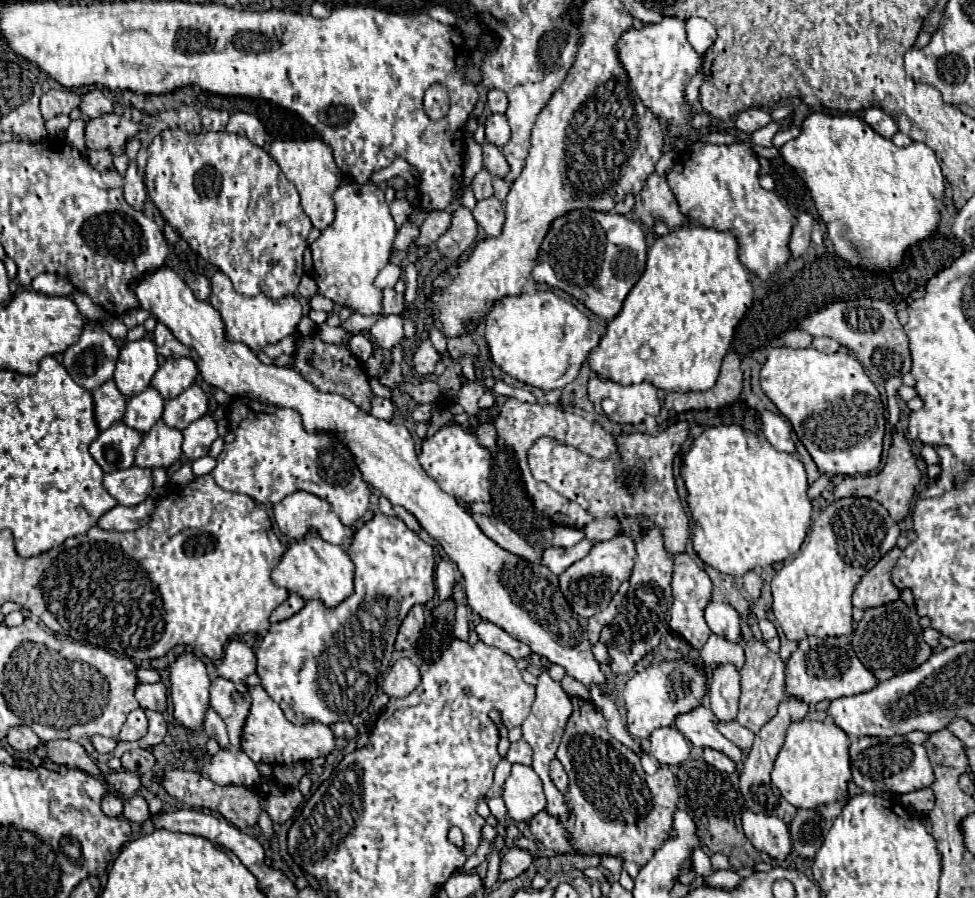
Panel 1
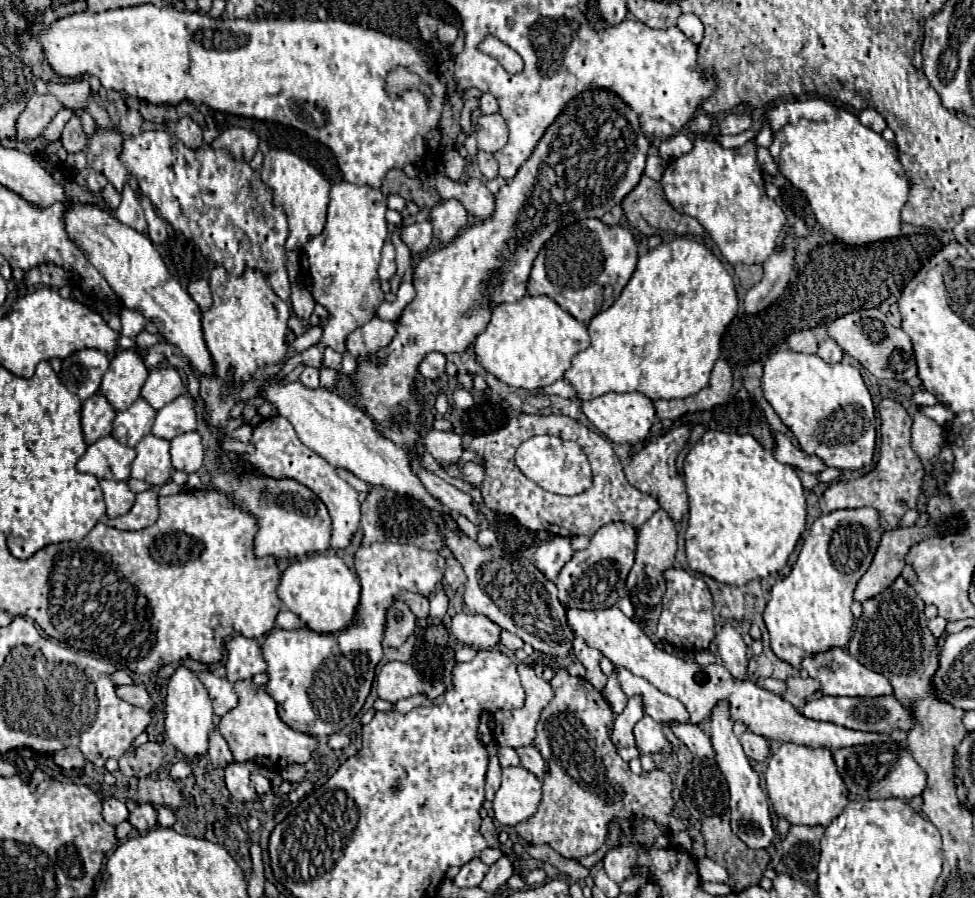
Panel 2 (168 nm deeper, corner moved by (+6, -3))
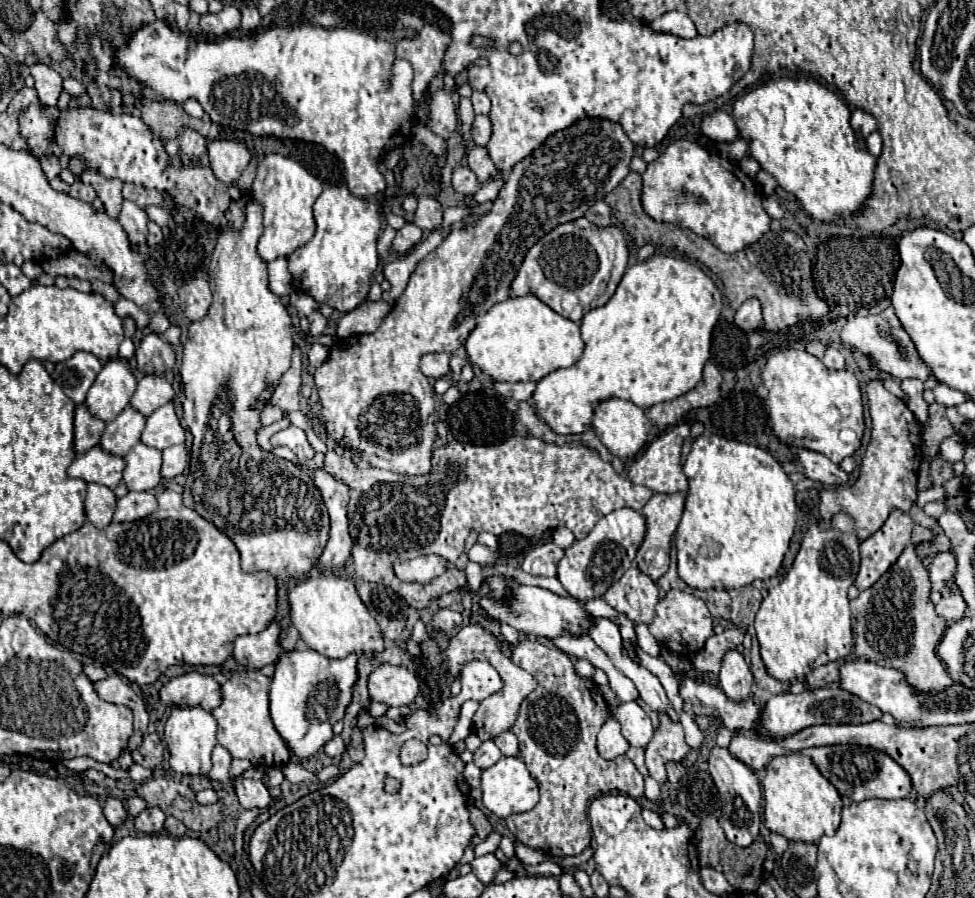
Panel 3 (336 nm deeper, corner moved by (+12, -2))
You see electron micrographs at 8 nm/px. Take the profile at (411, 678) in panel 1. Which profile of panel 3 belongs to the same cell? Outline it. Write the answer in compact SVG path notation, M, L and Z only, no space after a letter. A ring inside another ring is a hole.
M382 663L378 665L368 679L370 699L384 703L388 707L412 705L420 687L418 679L406 669Z

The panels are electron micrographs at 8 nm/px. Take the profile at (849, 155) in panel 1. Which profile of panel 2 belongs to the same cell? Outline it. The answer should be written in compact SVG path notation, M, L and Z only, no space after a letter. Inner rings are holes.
M810 98L810 100L802 100L802 102L784 102L784 104L776 106L776 108L772 108L766 114L766 120L768 120L768 124L772 126L772 132L774 132L774 142L772 142L772 146L768 150L770 150L772 158L774 158L774 162L778 164L778 170L782 172L784 178L788 178L796 188L800 188L806 194L806 198L810 202L810 208L812 208L812 212L816 216L816 222L826 232L834 234L836 240L840 240L840 242L844 242L848 246L866 246L870 242L882 242L882 240L888 240L888 238L898 238L902 234L900 212L902 212L902 208L904 208L904 204L908 200L908 192L910 192L912 184L908 182L908 172L900 162L900 152L892 142L886 142L880 134L876 134L870 128L862 126L858 116L854 116L852 112L846 112L844 108L838 108L838 106L834 106L834 104L830 104L828 100L822 100L822 98Z

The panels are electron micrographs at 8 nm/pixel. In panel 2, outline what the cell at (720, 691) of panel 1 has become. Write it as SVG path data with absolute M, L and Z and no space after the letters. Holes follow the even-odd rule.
M722 700L714 706L712 714L710 714L710 738L712 738L712 746L716 752L716 764L722 770L726 782L728 782L728 792L730 792L730 824L734 834L750 848L760 850L760 848L768 848L774 838L776 838L776 830L772 826L770 820L770 808L768 808L768 798L760 788L760 778L758 774L752 770L740 742L738 736L732 730L734 720L730 718L730 708L728 702Z

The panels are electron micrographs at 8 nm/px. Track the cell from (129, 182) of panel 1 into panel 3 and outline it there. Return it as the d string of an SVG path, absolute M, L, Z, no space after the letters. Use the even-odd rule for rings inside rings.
M124 201L118 221L120 221L122 229L126 231L128 241L132 243L132 247L136 251L144 253L146 251L146 237L148 237L148 229L146 229L148 215L144 213L144 209L140 209L136 203Z

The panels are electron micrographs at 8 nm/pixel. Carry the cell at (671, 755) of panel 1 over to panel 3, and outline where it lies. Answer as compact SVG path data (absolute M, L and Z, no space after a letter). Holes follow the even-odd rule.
M636 701L610 707L610 715L622 725L622 735L632 747L646 747L652 739L652 721Z

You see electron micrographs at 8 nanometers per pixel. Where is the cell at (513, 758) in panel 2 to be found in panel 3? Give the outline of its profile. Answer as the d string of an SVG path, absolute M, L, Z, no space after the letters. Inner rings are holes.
M484 741L474 753L474 765L480 769L486 769L486 767L492 767L500 757L502 753L494 745L494 741Z

